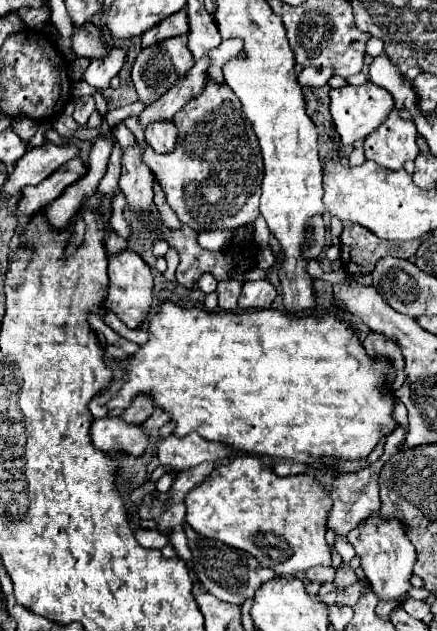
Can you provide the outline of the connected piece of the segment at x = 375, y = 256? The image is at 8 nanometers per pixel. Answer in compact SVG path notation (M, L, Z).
M345 223L341 235L341 263L343 269L351 275L367 275L375 269L375 263L381 257L401 257L411 259L417 249L419 241L411 243L387 243L385 239L375 239L375 233L359 227L357 223Z

